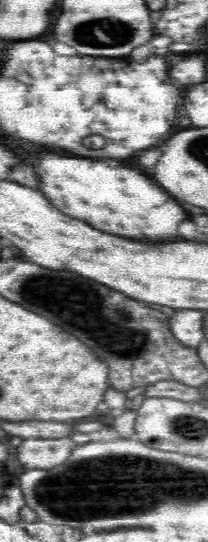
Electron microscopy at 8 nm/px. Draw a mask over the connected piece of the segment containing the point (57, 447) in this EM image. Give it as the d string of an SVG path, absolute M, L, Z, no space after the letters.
M70 438L27 439L19 447L19 463L31 469L52 469L67 461L67 457L77 447Z

